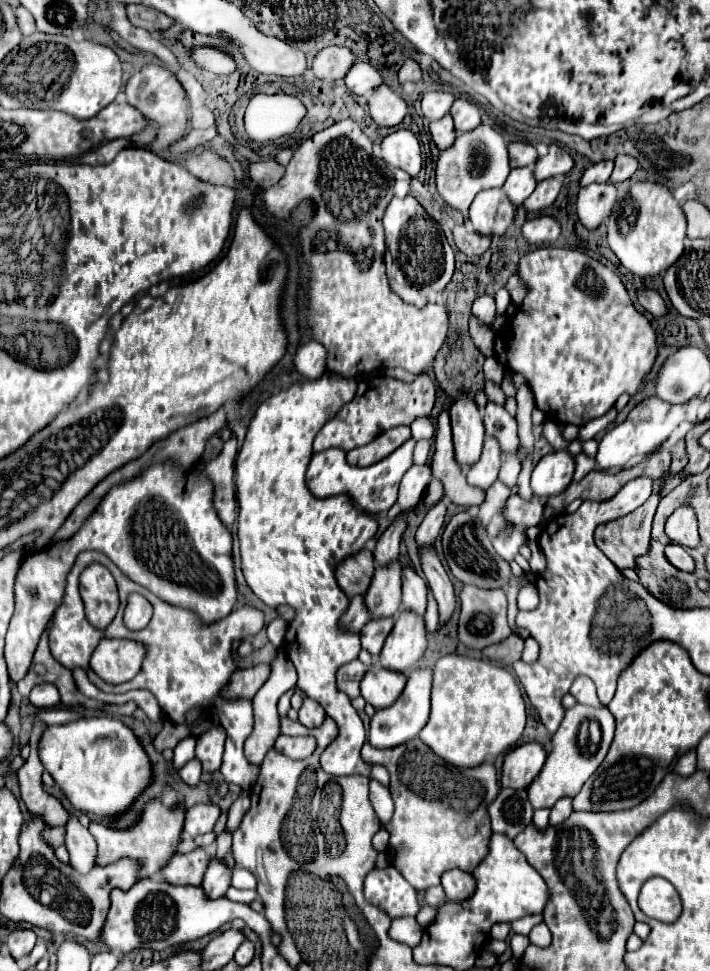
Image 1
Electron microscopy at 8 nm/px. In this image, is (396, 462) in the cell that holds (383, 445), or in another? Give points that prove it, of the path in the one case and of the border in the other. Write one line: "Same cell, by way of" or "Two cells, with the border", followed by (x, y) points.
Two cells, with the border (349, 464), (359, 466), (360, 468), (377, 464), (394, 450), (400, 448), (411, 437)

